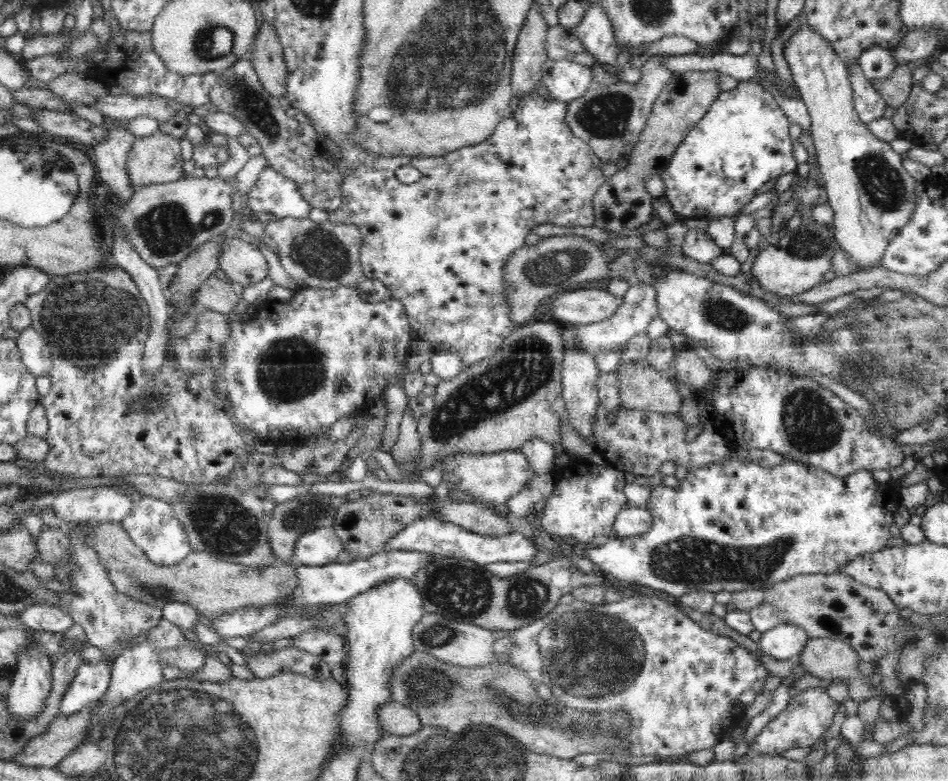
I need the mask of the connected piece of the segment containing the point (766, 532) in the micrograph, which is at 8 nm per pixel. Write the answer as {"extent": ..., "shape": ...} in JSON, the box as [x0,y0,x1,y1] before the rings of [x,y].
{"extent":[582,457,900,599],"shape":[[[732,457],[726,462],[710,464],[706,468],[692,469],[689,474],[681,480],[676,487],[665,484],[658,485],[652,489],[649,503],[646,508],[652,515],[652,528],[640,536],[630,538],[609,539],[603,546],[590,548],[584,551],[582,557],[590,559],[596,570],[604,577],[615,582],[629,582],[629,584],[640,584],[648,586],[660,594],[668,594],[672,599],[678,599],[688,592],[705,590],[706,592],[738,592],[738,590],[766,590],[776,582],[788,580],[800,574],[836,574],[840,573],[840,568],[848,562],[852,562],[856,556],[870,554],[870,552],[880,552],[888,548],[888,540],[891,538],[890,526],[894,522],[894,514],[900,506],[898,491],[894,489],[892,483],[879,483],[874,480],[870,471],[859,471],[853,474],[840,477],[833,476],[830,472],[804,465],[792,460],[785,461],[784,464],[774,468],[762,468],[760,464],[754,464],[749,459],[740,462],[737,457]]]}

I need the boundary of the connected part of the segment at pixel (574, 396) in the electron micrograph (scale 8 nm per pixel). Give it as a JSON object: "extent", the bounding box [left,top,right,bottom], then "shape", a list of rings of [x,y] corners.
{"extent":[559,342,601,438],"shape":[[[572,342],[572,344],[568,344],[568,346],[565,347],[564,358],[559,368],[562,379],[561,397],[564,398],[564,403],[566,403],[566,411],[568,411],[570,425],[576,429],[576,433],[578,433],[581,438],[590,437],[595,428],[595,417],[599,406],[596,381],[601,372],[597,367],[595,355],[579,350],[577,344]]]}

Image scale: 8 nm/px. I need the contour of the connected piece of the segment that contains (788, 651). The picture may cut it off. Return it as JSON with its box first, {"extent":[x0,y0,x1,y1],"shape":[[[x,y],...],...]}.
{"extent":[758,623,810,660],"shape":[[[780,623],[769,631],[763,631],[758,642],[760,650],[777,658],[786,660],[797,656],[804,650],[810,635],[806,629],[794,623]]]}

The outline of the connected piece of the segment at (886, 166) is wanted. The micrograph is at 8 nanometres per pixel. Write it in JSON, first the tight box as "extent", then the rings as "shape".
{"extent":[784,26,918,268],"shape":[[[802,26],[786,44],[784,57],[790,66],[793,80],[807,106],[811,119],[811,135],[817,152],[820,174],[823,177],[834,216],[832,235],[837,246],[856,263],[856,267],[872,268],[881,264],[881,258],[894,236],[912,218],[918,201],[917,180],[904,168],[902,155],[890,147],[890,143],[878,140],[870,132],[855,111],[853,88],[848,79],[846,64],[817,32]]]}

